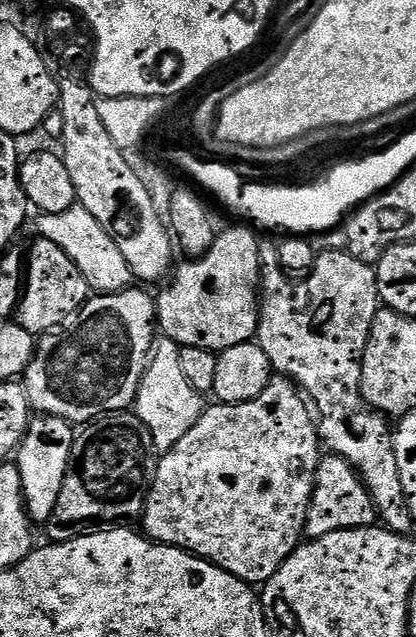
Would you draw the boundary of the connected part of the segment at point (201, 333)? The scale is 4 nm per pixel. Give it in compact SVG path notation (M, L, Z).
M250 226L231 227L216 234L212 247L199 258L183 261L174 268L169 282L157 295L155 314L157 327L166 338L180 347L209 349L216 353L233 349L233 345L250 343L259 334L259 305L261 302L261 264L259 261L260 240Z

